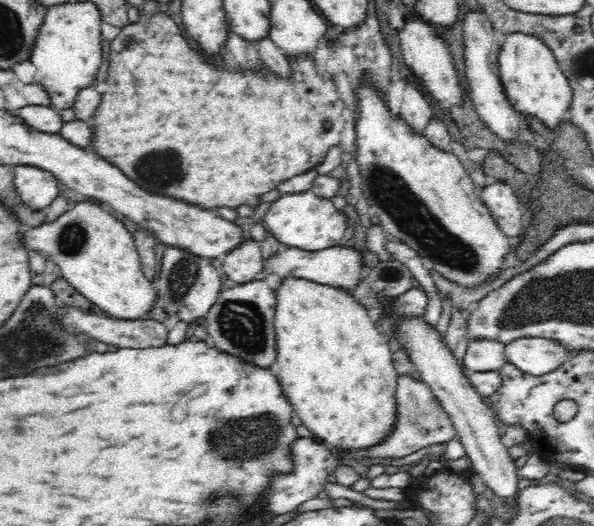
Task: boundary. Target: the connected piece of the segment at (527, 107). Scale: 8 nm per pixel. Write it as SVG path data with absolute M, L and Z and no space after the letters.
M509 32L500 46L498 68L504 91L519 113L531 113L555 128L569 108L573 87L557 56L543 37L534 33Z

